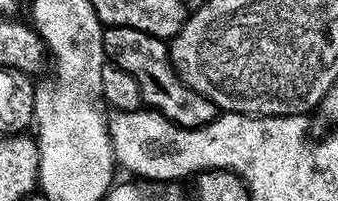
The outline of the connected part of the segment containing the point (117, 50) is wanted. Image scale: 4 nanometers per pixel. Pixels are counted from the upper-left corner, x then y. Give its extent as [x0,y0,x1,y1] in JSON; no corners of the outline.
[103,26,218,127]

